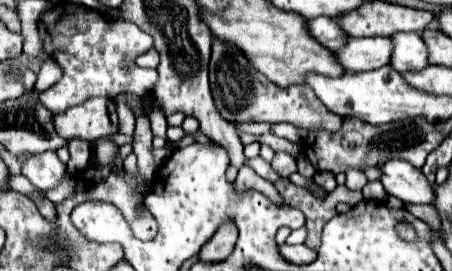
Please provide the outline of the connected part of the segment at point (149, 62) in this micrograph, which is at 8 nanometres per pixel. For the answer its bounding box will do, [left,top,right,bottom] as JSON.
[135,50,159,68]

